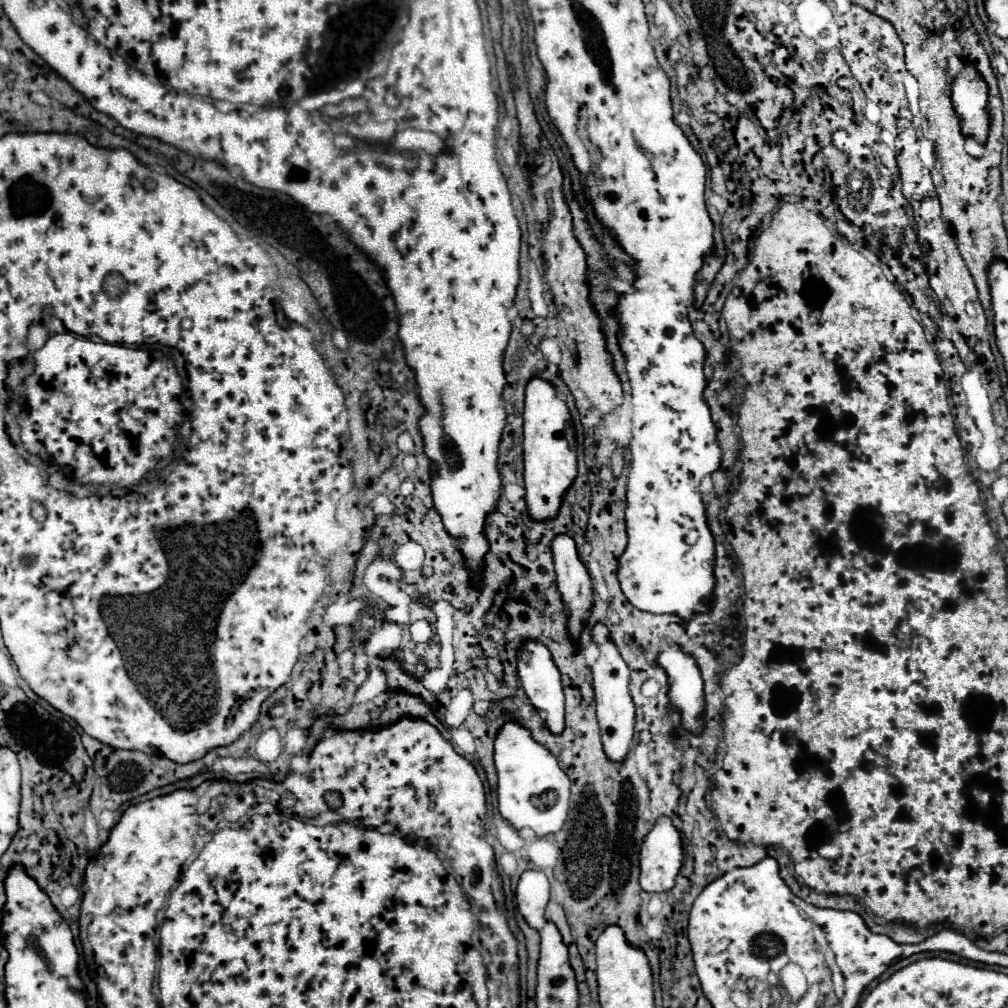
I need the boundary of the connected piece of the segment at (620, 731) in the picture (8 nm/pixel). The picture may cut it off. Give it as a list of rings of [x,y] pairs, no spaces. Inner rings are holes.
[[[598,623],[592,629],[592,639],[600,647],[600,659],[592,665],[592,677],[594,677],[594,693],[596,693],[596,717],[602,733],[602,747],[610,761],[624,761],[624,757],[630,751],[632,735],[634,735],[634,703],[630,697],[628,681],[630,671],[624,659],[620,657],[618,649],[608,637],[608,629]]]

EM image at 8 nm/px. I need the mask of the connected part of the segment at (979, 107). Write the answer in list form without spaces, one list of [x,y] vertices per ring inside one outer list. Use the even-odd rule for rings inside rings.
[[[968,59],[962,61],[960,73],[952,81],[952,105],[958,113],[964,137],[976,141],[978,145],[986,145],[990,129],[988,83]]]

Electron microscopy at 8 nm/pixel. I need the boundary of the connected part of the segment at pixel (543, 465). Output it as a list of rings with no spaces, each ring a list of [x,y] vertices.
[[[534,377],[526,387],[524,407],[524,499],[528,515],[534,521],[556,517],[576,475],[576,437],[570,411],[566,403],[556,397],[556,389],[548,381]]]

